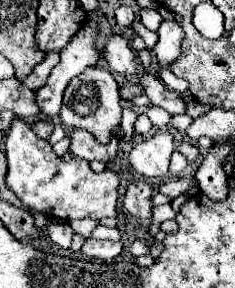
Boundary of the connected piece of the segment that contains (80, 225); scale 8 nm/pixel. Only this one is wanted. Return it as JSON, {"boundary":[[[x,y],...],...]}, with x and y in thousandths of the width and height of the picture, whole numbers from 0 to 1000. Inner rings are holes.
{"boundary":[[[357,757],[357,764],[315,764],[315,771],[298,771],[298,785],[306,785],[306,799],[315,799],[323,813],[374,826],[383,806],[417,785],[417,771],[409,771],[409,764],[383,764],[383,757]]]}

